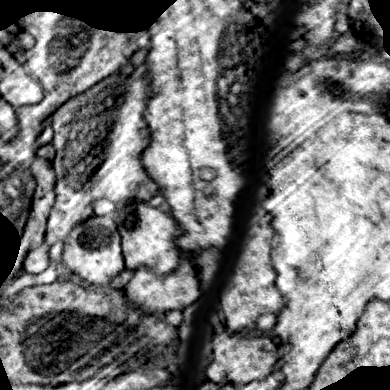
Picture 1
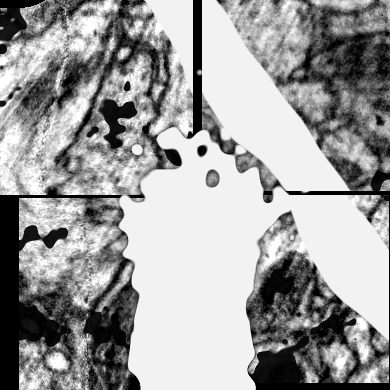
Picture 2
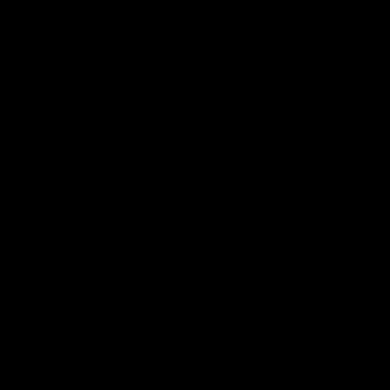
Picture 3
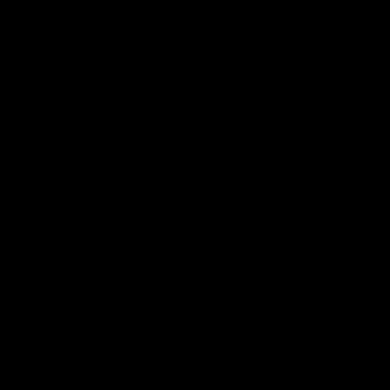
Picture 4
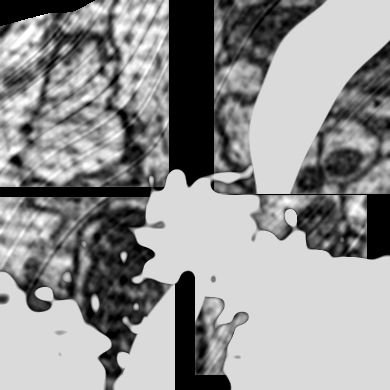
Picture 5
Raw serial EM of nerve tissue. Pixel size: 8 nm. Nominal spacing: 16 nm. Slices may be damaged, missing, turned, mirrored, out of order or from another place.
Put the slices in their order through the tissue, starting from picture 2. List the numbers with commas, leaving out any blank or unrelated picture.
2, 5, 1

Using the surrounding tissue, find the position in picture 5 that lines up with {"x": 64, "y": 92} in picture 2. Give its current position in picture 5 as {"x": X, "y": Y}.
{"x": 11, "y": 90}

